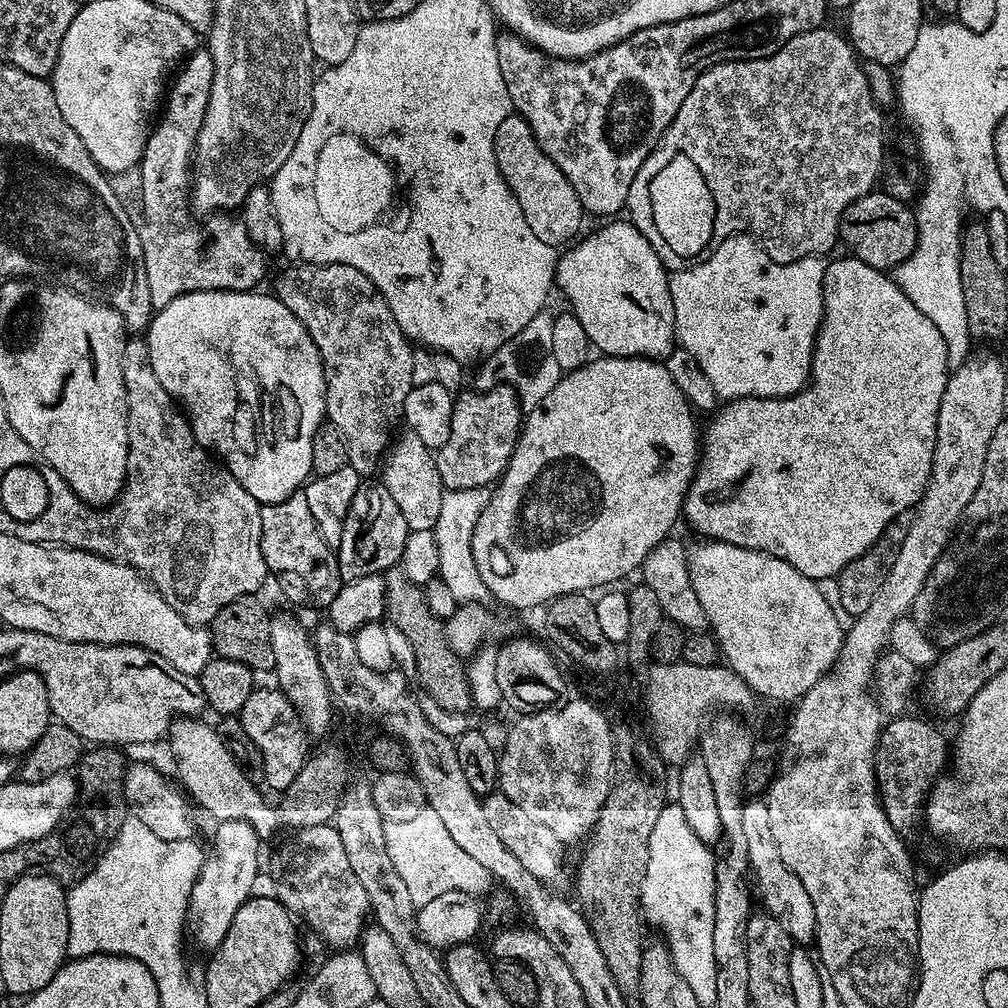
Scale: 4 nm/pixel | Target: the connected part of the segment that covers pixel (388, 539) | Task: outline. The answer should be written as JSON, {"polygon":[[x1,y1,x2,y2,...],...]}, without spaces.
{"polygon":[[381,482,361,483,358,494,354,494,354,502,350,502,350,510,346,514,346,526,342,530,342,542,338,549,341,581,347,582,379,576,399,565,400,555,406,546,409,528,406,519,402,518,398,505,390,498,390,493]]}

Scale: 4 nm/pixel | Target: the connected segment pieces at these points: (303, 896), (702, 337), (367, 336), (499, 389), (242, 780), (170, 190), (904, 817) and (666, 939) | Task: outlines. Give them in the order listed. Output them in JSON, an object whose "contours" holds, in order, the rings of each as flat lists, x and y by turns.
{"contours":[[[335,825,301,828,291,836,270,864,272,894,288,912,304,920,333,951,353,949,359,943,371,908,362,882,351,869]],[[737,234,726,238,714,250,710,258,706,258,693,268,677,268,669,275,670,298,674,306,674,328,676,329,676,343,682,349,692,355,694,363,700,367,702,375,708,379,708,384,721,397,721,401,741,400,747,396,758,398,778,398,779,396,793,396,795,392,801,392,808,383,812,374,812,352,816,349,816,335,820,329,820,323,824,317,824,256,807,256,801,260,795,260,789,264,779,264,766,254,766,250,760,241,747,234]],[[297,263,295,266,288,266,284,273,276,280,276,288,274,295,279,298,286,306,286,310,290,310,290,314,294,314,294,318,298,318,298,322,302,322,302,326,306,326,306,330,310,334,310,338,314,342,314,346,318,346,318,354,324,363,324,411,326,413,327,423,338,426,338,430,344,435,344,441,348,447,348,467,354,469,361,478,368,478,372,471,374,473,381,467,381,463,385,456,385,449,393,439,394,433,397,431,404,415,404,403,406,402,406,394,410,394,412,389,412,375,414,374,414,351,413,341,408,339,408,335,400,329,398,322,394,322,394,314,390,310,390,306,386,302,386,298,374,286,374,282,370,282,370,278,366,278,366,274,362,274,362,270,354,270,354,266,349,264,302,264]],[[492,386,487,390,485,396,475,396,464,390,455,397,450,438,446,438,444,445,434,452,445,489,488,488,495,485,508,469,522,427,520,398,513,388,507,386]],[[177,718,168,729,167,739,172,740,172,756,176,759,179,783,197,805,200,803,213,816,213,821,241,820,249,824,257,836,267,838,278,828,277,809,264,801,263,794,256,789,259,787,245,774,230,750,226,750,222,738,218,738,215,727,202,721,200,718]],[[207,50,191,53,179,65,167,89,162,115,149,131,138,165,140,204,144,207,144,224,142,220,139,225,140,241,144,251,146,286,150,286,150,302,156,310,165,308,170,302,174,302,174,298,191,292,251,292,259,285,256,283,263,278,264,271,268,268,264,261,267,260,266,253,254,246,254,242,250,242,250,234,246,234,246,226,239,218,232,214,212,214,205,219,208,220,205,224,199,224,190,207,192,152,196,149,198,130,202,130,202,118,206,118,206,106,210,102,210,86,213,82,214,62]],[[904,716,889,724,887,721,881,727,880,742,876,746,876,782,880,805,897,832,907,834,916,823,921,823,924,802,949,760,949,737,947,740,934,725,916,716]],[[676,802,665,803,664,808,658,816,658,820,654,824,650,834,650,845,647,847,647,864,646,873,642,878,642,886,640,887,640,906,643,915,661,932,663,943,668,945,668,954,672,959,672,964,676,967,678,974,686,982,686,986,690,986,690,990,694,990,694,998,698,998,698,1002,702,1006,712,1006,716,1003,716,967,714,966,714,870,716,869,716,856,713,855,711,847,703,844,690,830,688,822,684,816,684,810,680,808]]]}

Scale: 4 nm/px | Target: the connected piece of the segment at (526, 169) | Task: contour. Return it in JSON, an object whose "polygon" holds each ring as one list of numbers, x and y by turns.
{"polygon":[[509,114,498,126,494,154,498,158,498,170,518,198,522,214,526,214,526,222,530,222,530,230,534,230,535,236,553,246,575,241,580,219,586,216,584,207,566,174,562,174,562,170,558,170,552,159,537,146,530,126,520,115]]}

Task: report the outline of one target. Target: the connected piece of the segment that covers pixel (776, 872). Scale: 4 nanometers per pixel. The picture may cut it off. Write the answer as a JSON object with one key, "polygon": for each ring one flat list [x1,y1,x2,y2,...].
{"polygon":[[763,799,748,800,742,810,742,834,746,838,748,866,750,876,756,879,756,888,760,891,763,911,771,914,786,930,786,934,797,945,813,943,816,935,814,922,814,904,806,894,802,882,782,862,778,854,778,845,774,843,774,834,770,834,770,810]]}

